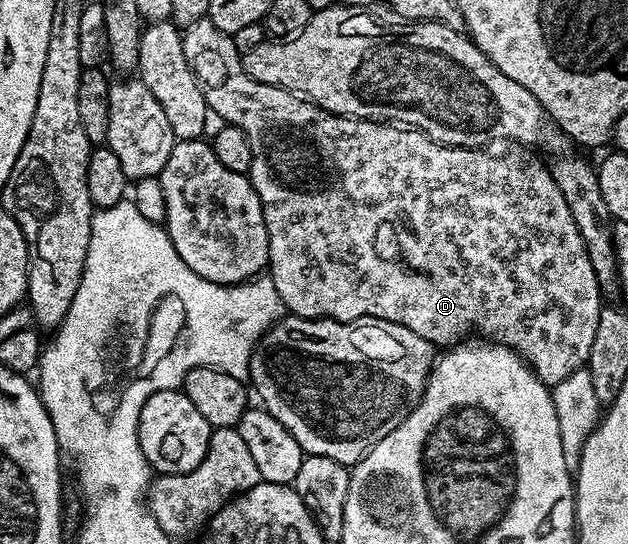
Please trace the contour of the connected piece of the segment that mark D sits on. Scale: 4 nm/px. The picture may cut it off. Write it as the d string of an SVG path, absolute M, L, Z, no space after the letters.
M207 16L187 27L181 43L187 64L197 77L205 97L206 107L225 118L221 120L228 125L243 128L249 137L253 159L247 177L261 201L269 237L267 274L273 279L275 292L279 292L282 307L290 315L298 318L334 318L336 322L359 322L366 318L387 320L411 328L415 336L423 336L423 340L432 342L437 348L449 348L477 335L514 350L529 363L539 380L550 388L559 384L559 380L567 380L571 372L582 369L588 363L591 344L595 341L595 328L599 328L603 295L597 283L595 268L591 268L585 241L575 224L575 216L571 216L571 208L567 208L567 200L563 200L559 184L555 184L542 163L540 166L537 162L521 163L513 158L496 158L493 154L485 154L489 152L481 148L445 146L441 142L434 142L421 130L402 128L391 122L371 122L368 118L347 118L344 114L333 114L292 90L263 84L245 73L243 55L235 48L232 37L219 32L219 28L215 28Z

